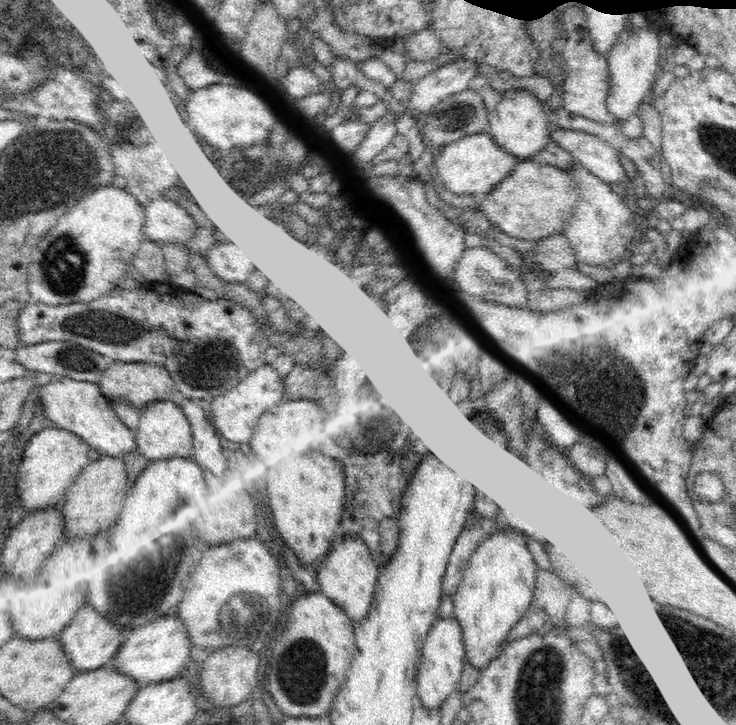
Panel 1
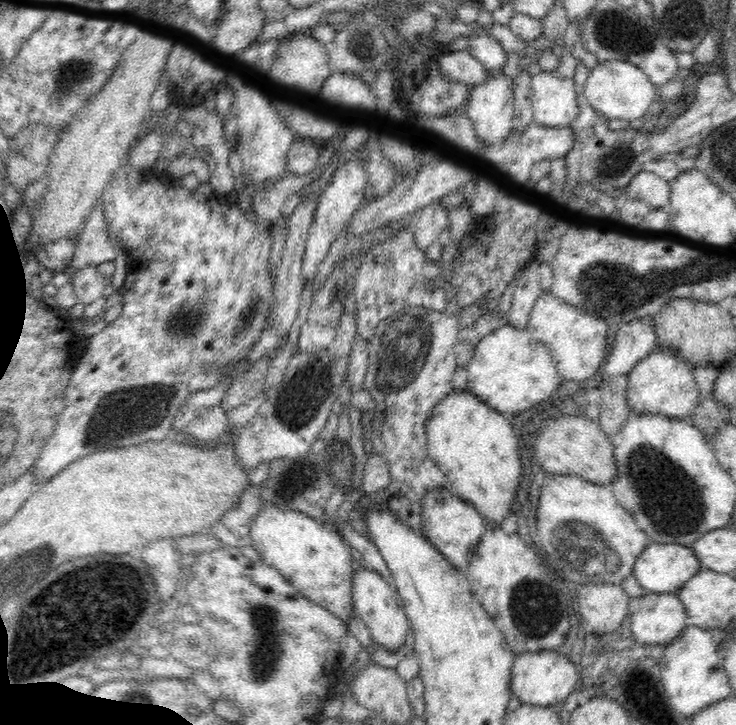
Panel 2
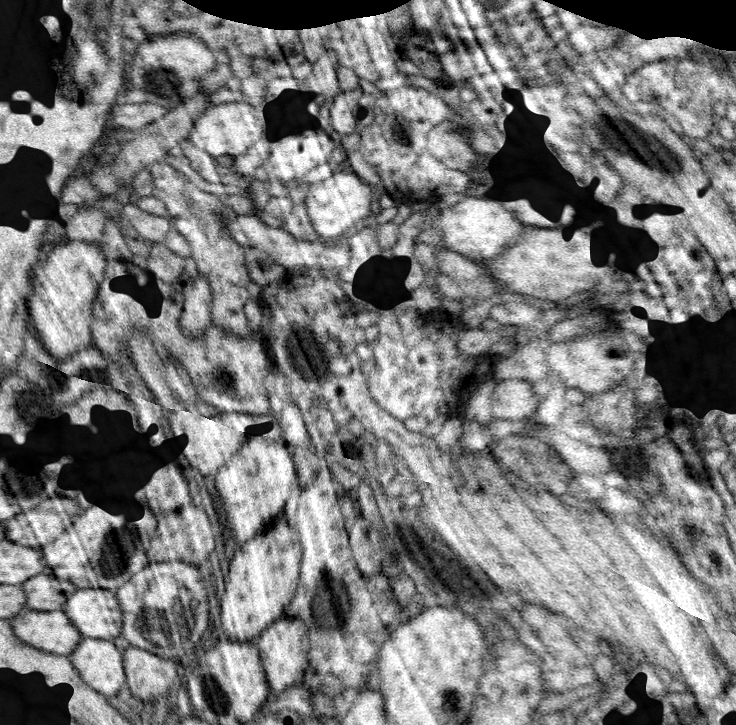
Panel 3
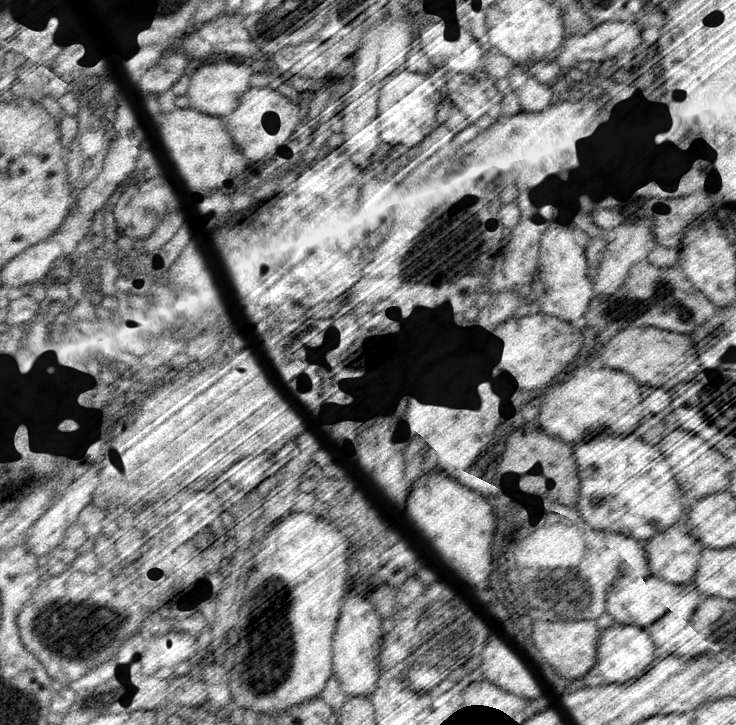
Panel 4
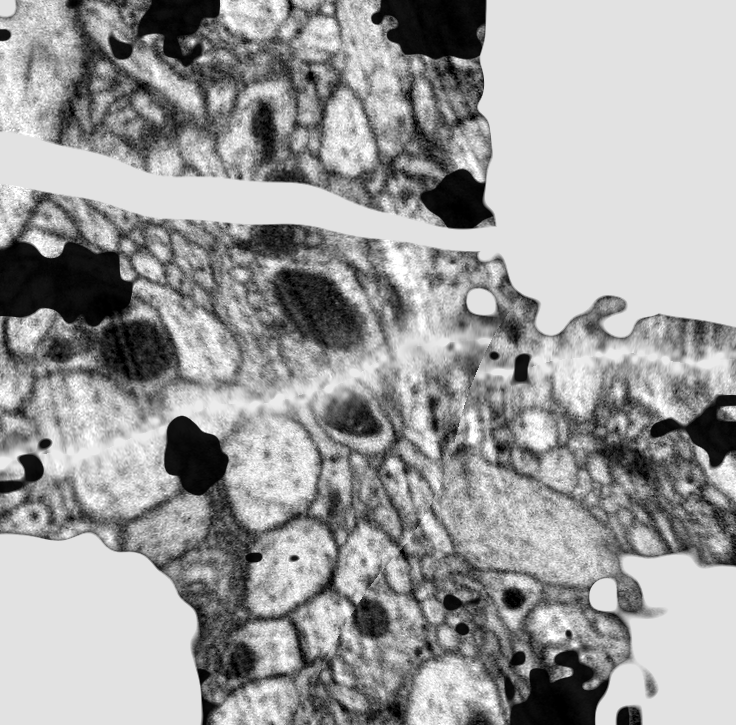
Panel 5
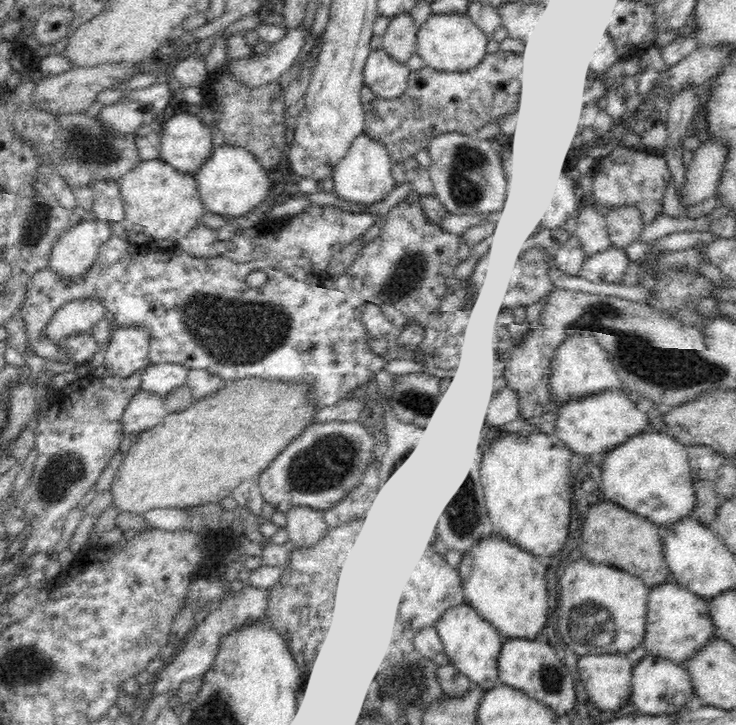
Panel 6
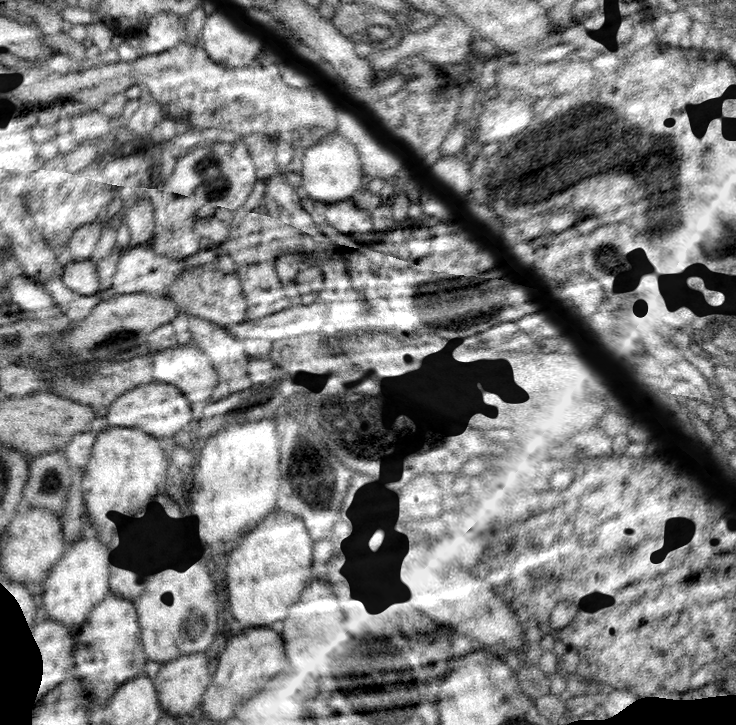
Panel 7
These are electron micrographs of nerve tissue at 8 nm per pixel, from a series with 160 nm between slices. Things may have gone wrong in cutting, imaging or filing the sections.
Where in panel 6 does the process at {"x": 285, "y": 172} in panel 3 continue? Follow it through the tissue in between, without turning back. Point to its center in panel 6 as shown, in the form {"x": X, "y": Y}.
{"x": 386, "y": 78}

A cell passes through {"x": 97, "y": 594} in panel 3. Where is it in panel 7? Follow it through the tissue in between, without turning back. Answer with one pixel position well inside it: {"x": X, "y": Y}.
{"x": 108, "y": 648}

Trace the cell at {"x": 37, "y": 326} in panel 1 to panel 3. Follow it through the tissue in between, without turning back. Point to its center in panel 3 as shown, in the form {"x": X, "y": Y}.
{"x": 228, "y": 372}

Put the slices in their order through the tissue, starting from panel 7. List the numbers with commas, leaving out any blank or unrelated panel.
7, 6, 5, 4, 3, 2, 1

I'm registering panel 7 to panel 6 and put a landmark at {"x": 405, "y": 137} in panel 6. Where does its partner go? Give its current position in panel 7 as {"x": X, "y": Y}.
{"x": 283, "y": 125}

